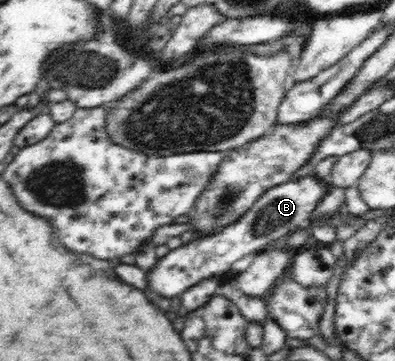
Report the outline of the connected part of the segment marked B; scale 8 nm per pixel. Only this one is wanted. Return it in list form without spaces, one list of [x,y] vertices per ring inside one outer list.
[[[308,175],[266,190],[254,206],[236,222],[225,226],[221,231],[202,235],[182,245],[160,258],[160,262],[150,270],[148,286],[160,296],[180,296],[187,288],[203,278],[218,277],[232,268],[232,264],[248,254],[256,254],[284,235],[296,231],[307,224],[309,214],[316,203],[329,189],[330,182],[323,182],[315,175]]]

